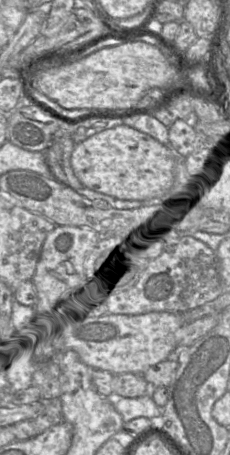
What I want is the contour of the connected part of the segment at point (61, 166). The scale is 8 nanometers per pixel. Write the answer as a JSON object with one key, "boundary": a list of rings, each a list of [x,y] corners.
{"boundary":[[[71,137],[54,139],[52,145],[45,151],[45,158],[54,178],[80,193],[83,185],[75,176],[70,162],[74,146]]]}

